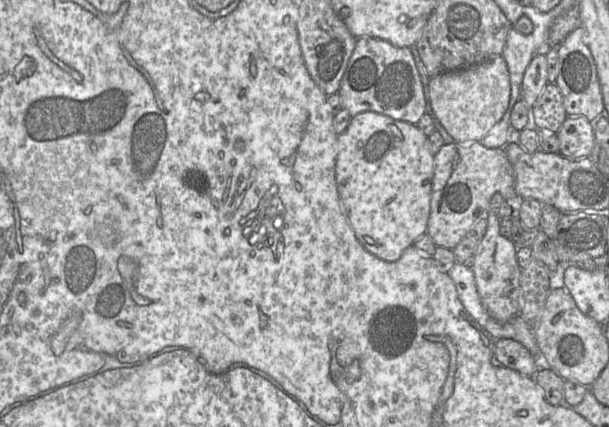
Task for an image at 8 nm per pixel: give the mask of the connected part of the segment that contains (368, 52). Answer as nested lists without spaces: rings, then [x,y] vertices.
[[[357,38],[355,48],[341,79],[338,94],[343,108],[349,112],[351,117],[365,111],[373,111],[387,115],[395,120],[416,125],[426,113],[423,85],[410,48],[397,47],[386,40],[377,38]]]

